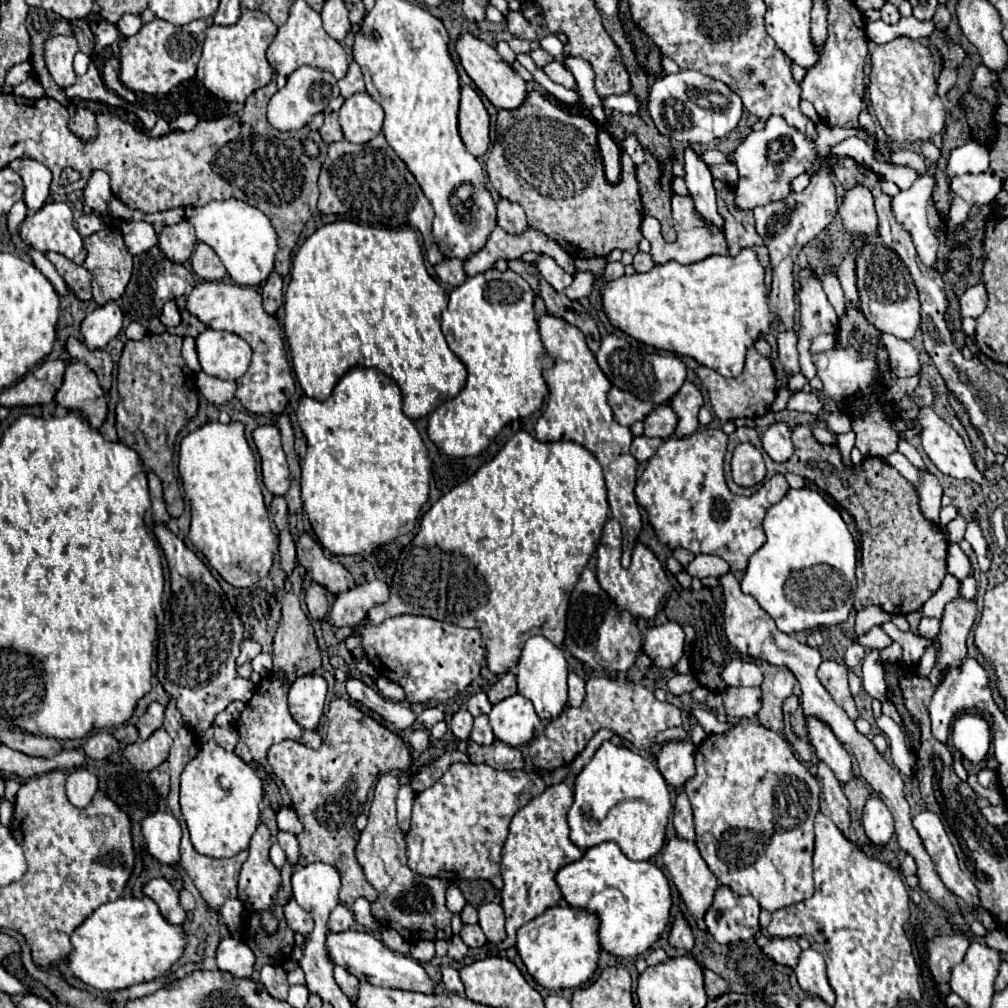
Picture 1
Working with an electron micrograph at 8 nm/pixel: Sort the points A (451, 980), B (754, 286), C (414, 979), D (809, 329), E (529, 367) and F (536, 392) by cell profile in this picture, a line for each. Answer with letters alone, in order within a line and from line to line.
A
B
C
D
E F

